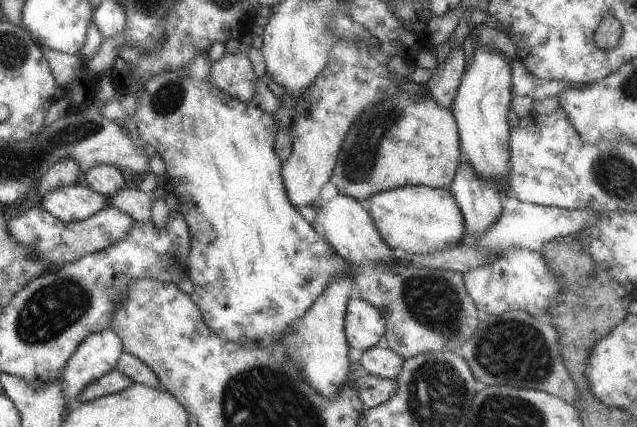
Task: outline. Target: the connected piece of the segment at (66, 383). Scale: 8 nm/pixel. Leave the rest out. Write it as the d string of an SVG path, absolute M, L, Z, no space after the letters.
M108 327L88 334L70 354L58 381L69 408L78 392L115 367L122 352L120 338Z

